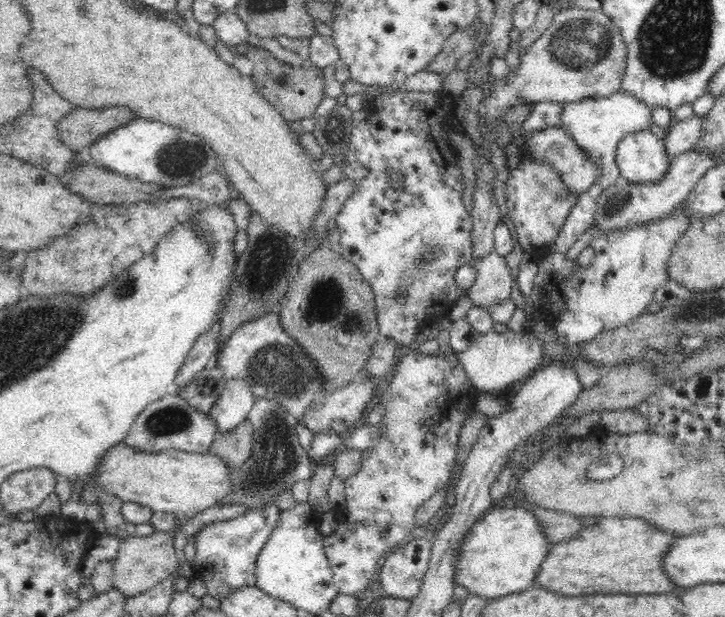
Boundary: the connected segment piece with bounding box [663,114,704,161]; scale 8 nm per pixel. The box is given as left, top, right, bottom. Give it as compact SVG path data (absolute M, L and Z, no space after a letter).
M694 114L685 120L672 122L667 130L667 135L663 138L670 161L682 152L695 148L702 136L703 120L704 118Z

